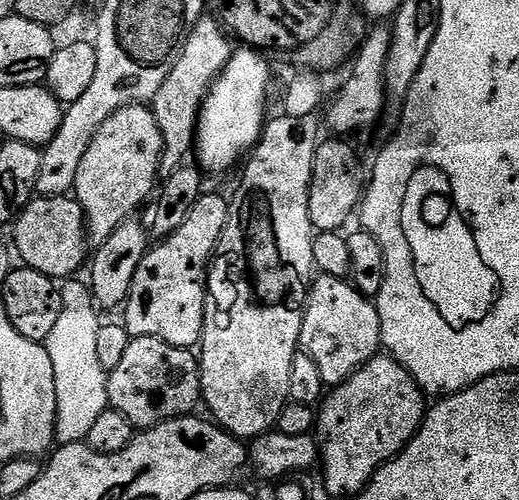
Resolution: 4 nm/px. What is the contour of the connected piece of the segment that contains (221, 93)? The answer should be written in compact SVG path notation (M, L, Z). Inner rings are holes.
M253 49L241 50L235 50L231 54L228 65L218 74L217 81L210 86L210 92L202 103L202 111L198 114L198 134L194 141L194 151L196 156L198 155L197 166L206 173L232 166L238 158L241 160L247 152L257 147L258 138L262 136L262 129L268 122L266 94L270 91L270 67L266 64L267 56Z

